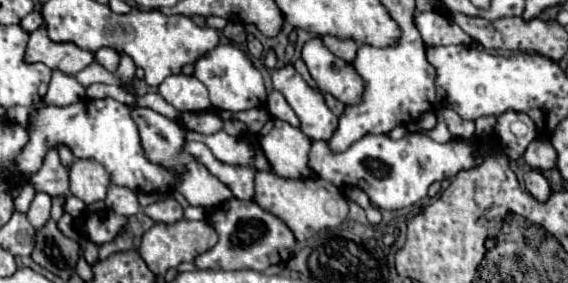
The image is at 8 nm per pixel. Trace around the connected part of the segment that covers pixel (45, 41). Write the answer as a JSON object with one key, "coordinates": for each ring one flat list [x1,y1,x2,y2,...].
{"coordinates":[[38,27,34,33,30,33,26,61,42,61,50,69,58,69,74,77,78,71,82,71,86,65,94,61,94,55,70,43,54,43,50,41,50,37,46,37,46,29]]}

